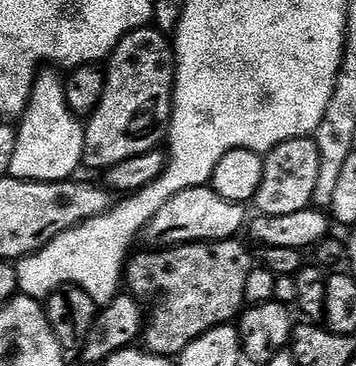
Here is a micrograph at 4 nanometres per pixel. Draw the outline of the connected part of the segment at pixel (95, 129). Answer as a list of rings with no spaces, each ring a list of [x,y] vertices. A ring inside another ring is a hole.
[[[152,25],[140,27],[124,35],[107,60],[102,101],[98,101],[91,115],[87,116],[84,128],[85,168],[93,167],[97,173],[103,173],[118,165],[118,161],[126,161],[126,157],[138,157],[138,153],[146,153],[165,142],[172,126],[172,100],[176,94],[176,58],[173,55],[173,40],[154,28]]]

